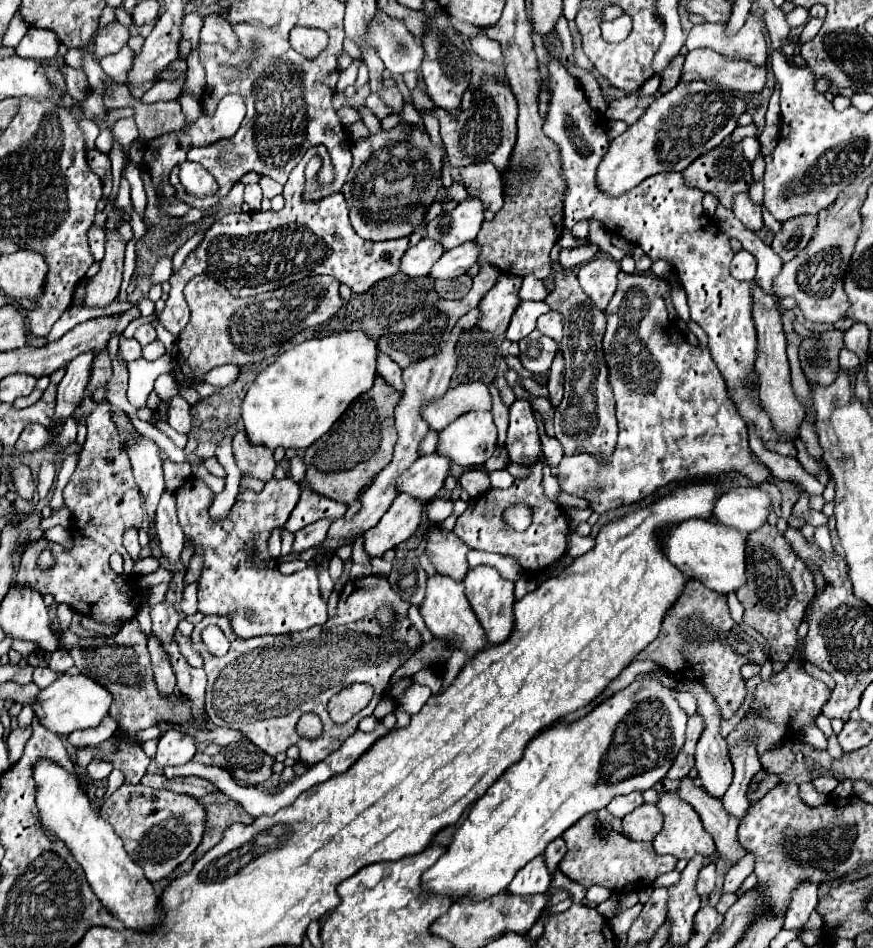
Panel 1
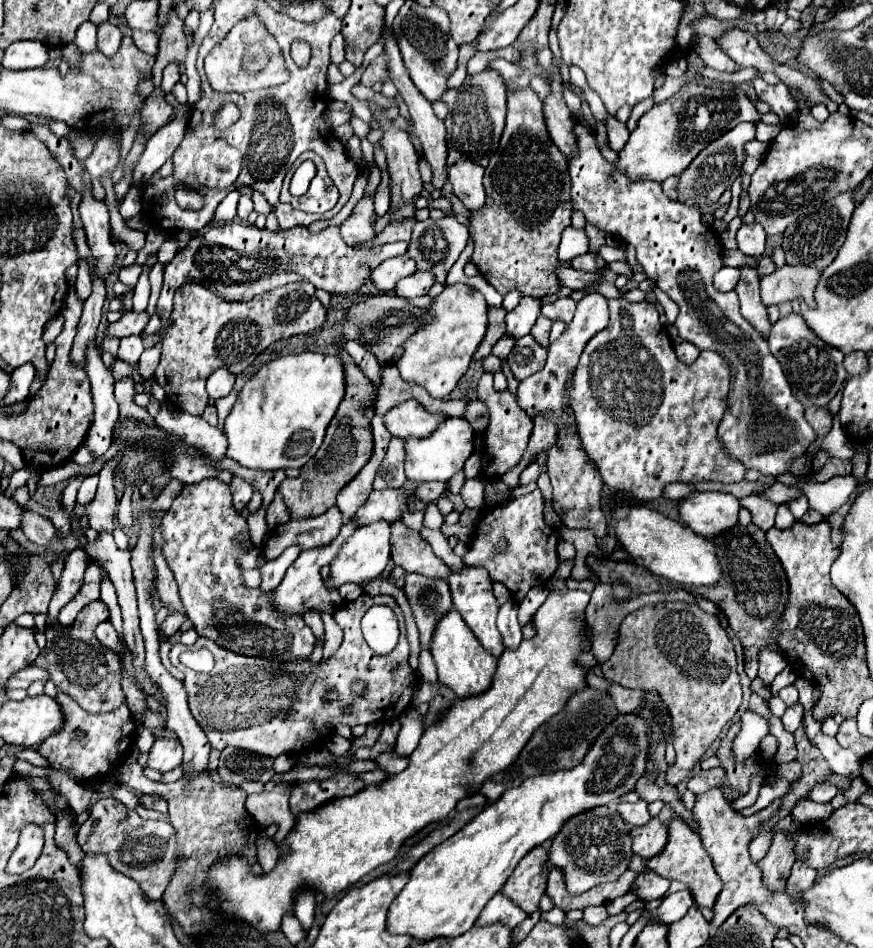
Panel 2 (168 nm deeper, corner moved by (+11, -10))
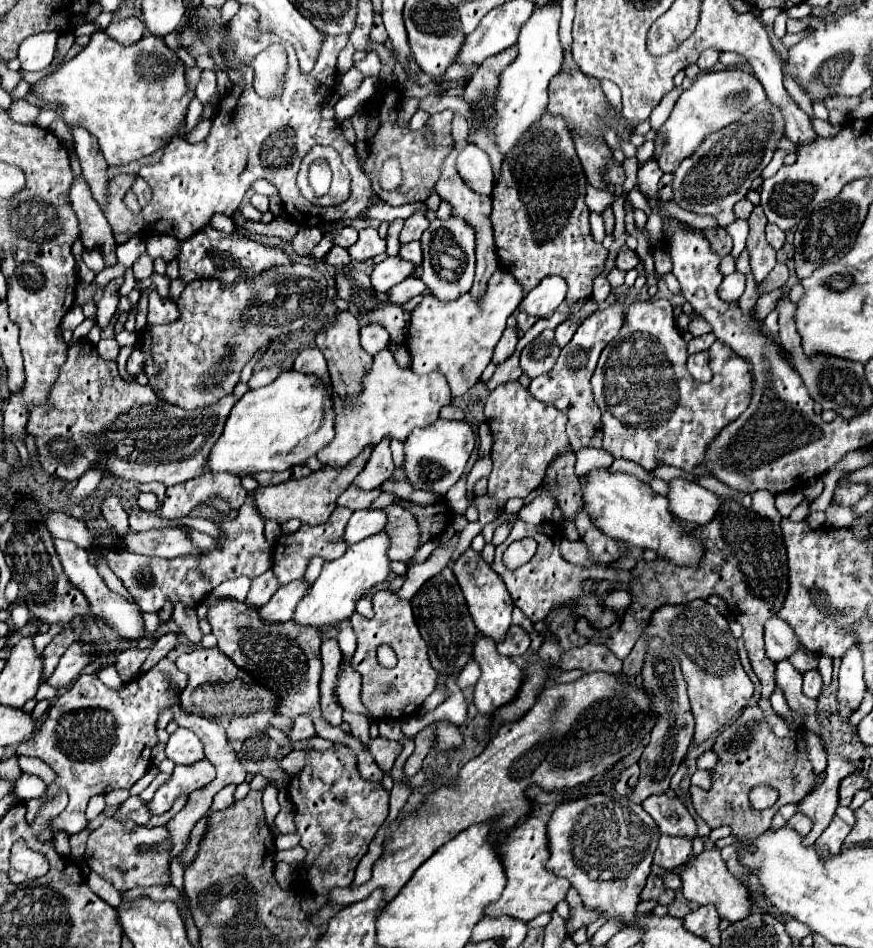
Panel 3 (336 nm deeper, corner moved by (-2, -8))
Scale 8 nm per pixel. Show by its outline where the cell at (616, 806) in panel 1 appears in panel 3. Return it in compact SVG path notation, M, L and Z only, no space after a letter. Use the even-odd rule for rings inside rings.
M653 795L647 797L641 805L655 819L661 833L677 837L695 837L695 821L677 797L671 799L667 795Z

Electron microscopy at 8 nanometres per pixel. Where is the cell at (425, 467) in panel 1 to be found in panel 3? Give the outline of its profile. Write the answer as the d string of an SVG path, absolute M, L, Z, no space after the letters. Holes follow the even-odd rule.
M363 509L363 511L353 511L347 529L345 529L345 541L351 545L355 541L361 541L369 535L375 535L383 531L387 525L385 509Z

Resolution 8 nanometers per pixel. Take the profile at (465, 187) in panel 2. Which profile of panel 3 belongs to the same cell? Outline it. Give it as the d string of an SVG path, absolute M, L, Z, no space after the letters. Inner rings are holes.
M465 145L457 159L457 171L473 191L481 195L491 195L495 183L491 161L487 153L481 151L477 145Z

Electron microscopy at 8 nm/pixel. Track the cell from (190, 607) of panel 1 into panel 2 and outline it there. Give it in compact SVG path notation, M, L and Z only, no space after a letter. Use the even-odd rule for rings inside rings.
M168 615L166 617L166 621L160 625L160 635L162 635L162 639L168 639L168 637L172 637L178 629L180 629L180 625L184 623L184 617L182 615Z

